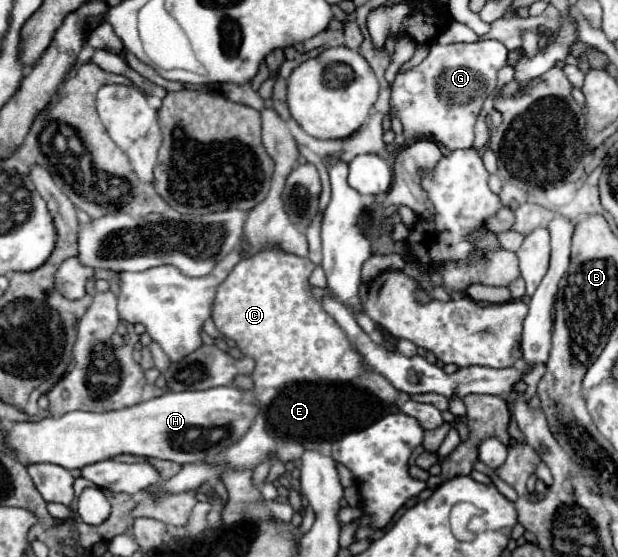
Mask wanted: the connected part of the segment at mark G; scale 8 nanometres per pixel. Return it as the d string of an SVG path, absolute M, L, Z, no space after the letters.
M477 41L477 43L451 43L451 45L431 45L429 55L417 65L407 71L397 73L391 85L391 109L389 117L399 117L403 123L403 133L407 143L429 137L445 147L453 149L467 149L473 145L473 127L477 115L483 107L485 97L495 89L497 71L507 65L507 49L499 41Z

